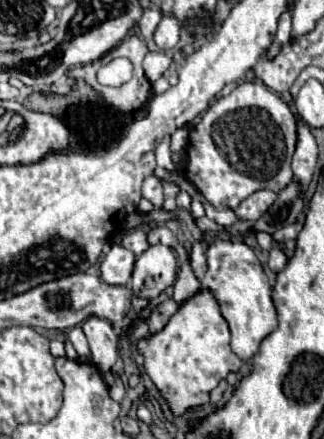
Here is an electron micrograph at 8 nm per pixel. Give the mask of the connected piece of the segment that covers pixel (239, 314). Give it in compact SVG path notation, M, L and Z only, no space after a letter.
M213 241L207 249L207 265L209 269L201 285L219 301L221 315L231 329L233 353L243 361L249 361L259 349L261 341L277 327L277 315L271 301L271 285L267 281L267 275L253 249L237 241Z

